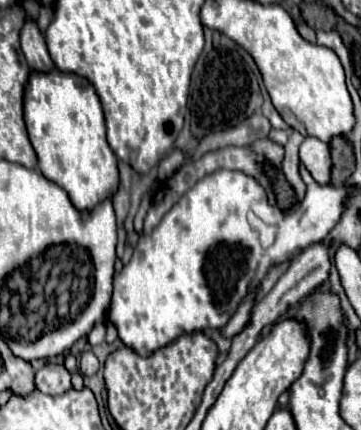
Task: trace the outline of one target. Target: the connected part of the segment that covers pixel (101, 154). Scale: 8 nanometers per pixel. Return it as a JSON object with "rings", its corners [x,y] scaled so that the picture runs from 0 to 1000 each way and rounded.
{"rings":[[[144,163],[133,172],[89,167],[66,223],[66,279],[78,293],[83,330],[105,363],[111,400],[127,414],[144,414],[144,423],[155,423],[166,437],[177,437],[216,488],[249,493],[283,465],[316,460],[332,428],[327,372],[294,330],[294,288],[277,251],[277,228],[238,181],[222,181],[211,172],[177,172],[161,163]]]}

